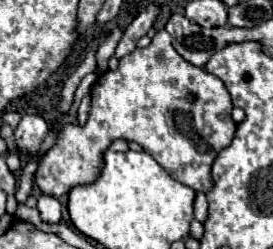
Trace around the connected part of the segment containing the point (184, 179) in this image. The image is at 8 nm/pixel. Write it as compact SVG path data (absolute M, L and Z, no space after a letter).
M163 28L151 38L147 48L135 48L129 56L121 58L121 64L115 72L107 70L97 78L91 88L91 114L87 124L67 124L59 130L57 144L39 160L35 182L43 194L63 198L71 188L93 182L103 168L101 154L113 140L123 138L127 142L137 142L145 152L149 152L149 156L153 156L157 164L161 164L161 168L173 176L173 180L193 188L195 192L209 192L209 188L213 188L211 164L217 154L231 144L237 130L237 124L231 118L231 110L233 104L225 84L205 68L193 66L181 58L171 46L171 36Z

